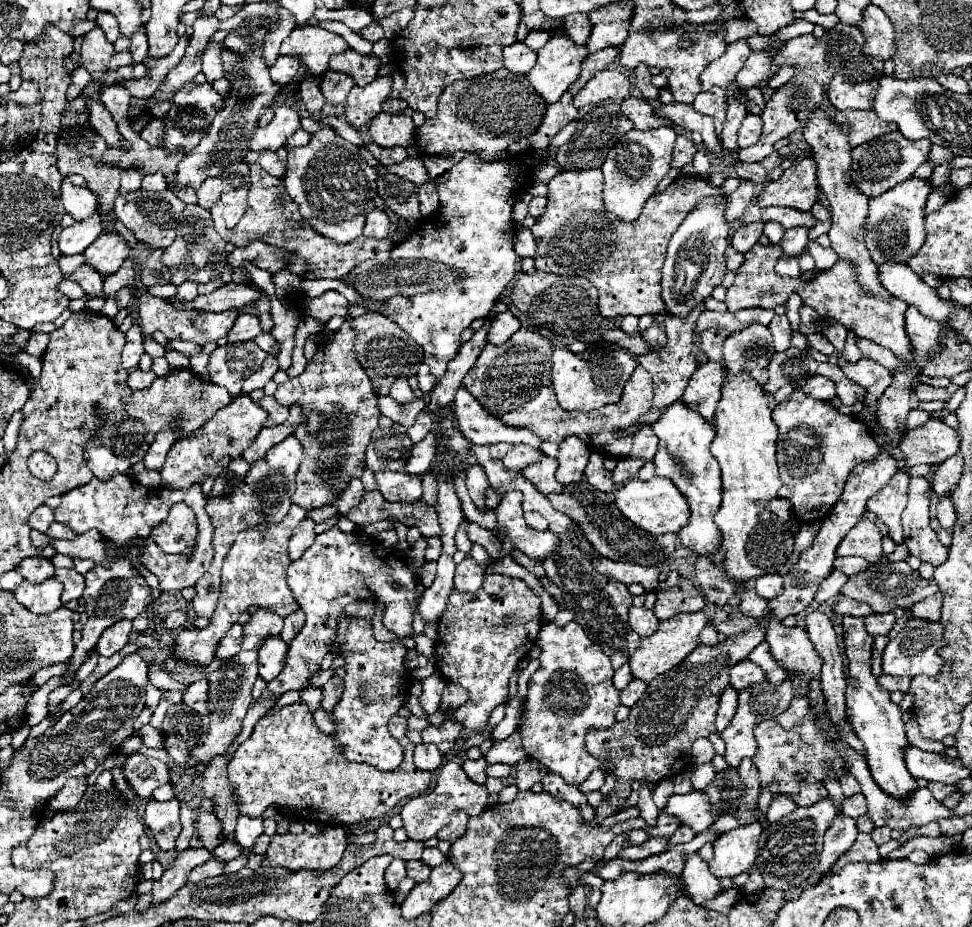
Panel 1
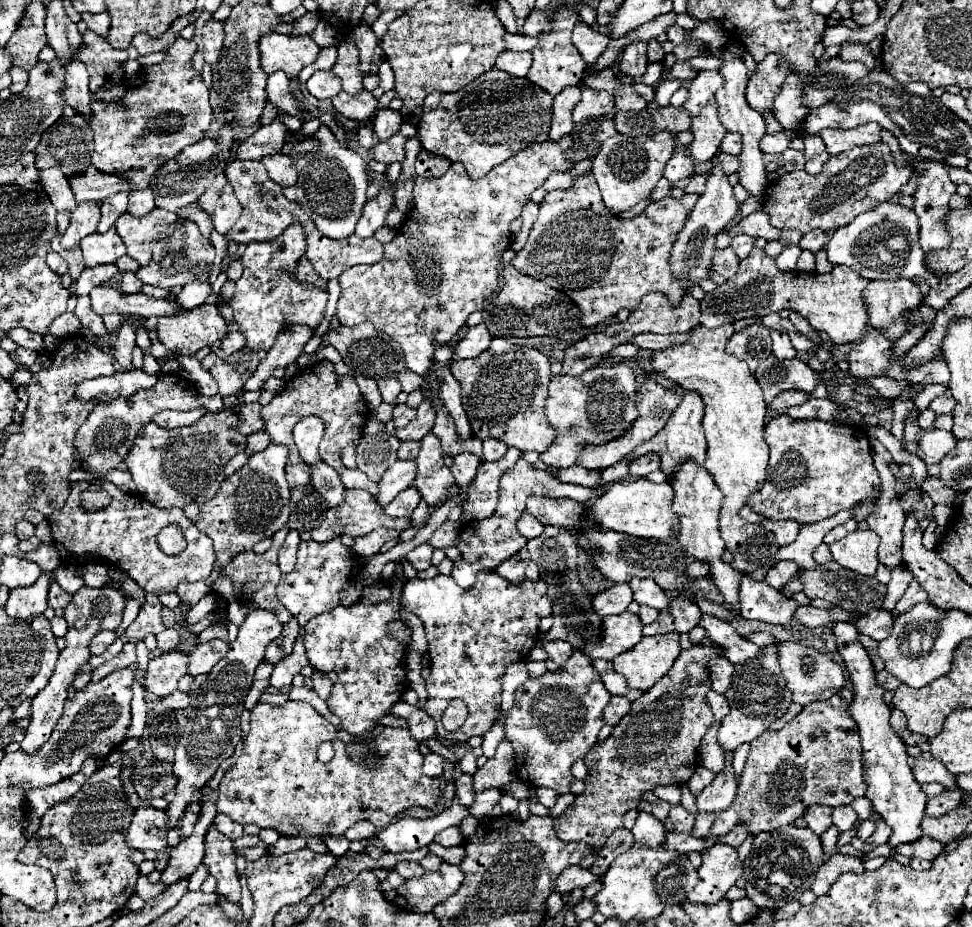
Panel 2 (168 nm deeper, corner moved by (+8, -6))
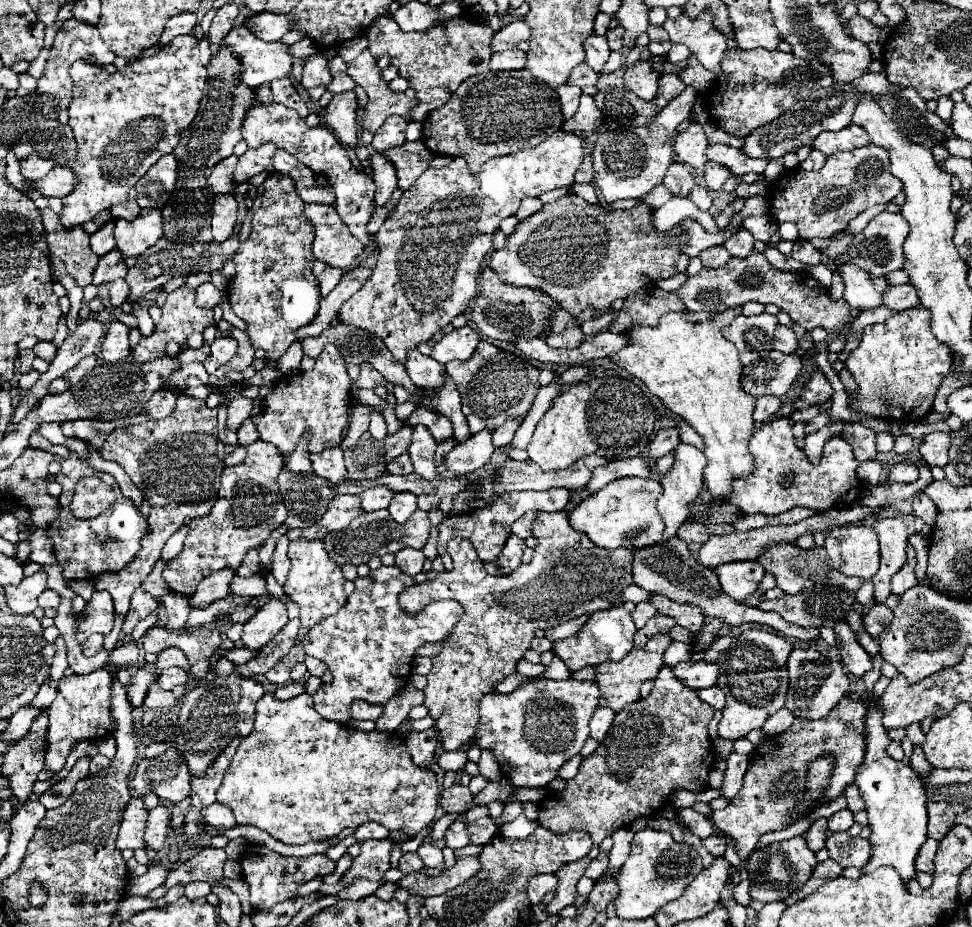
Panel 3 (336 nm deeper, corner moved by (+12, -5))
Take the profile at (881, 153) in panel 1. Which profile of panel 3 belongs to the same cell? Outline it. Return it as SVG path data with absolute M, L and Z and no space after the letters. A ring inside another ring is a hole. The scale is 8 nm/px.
M860 146L856 150L832 154L826 160L826 166L818 172L806 172L802 168L788 170L784 176L780 176L776 182L768 186L768 200L770 200L770 214L778 222L796 222L800 238L802 240L814 240L814 238L832 238L832 234L844 230L852 218L856 218L860 212L876 206L876 204L888 204L892 202L898 192L902 190L902 184L898 178L890 172L890 160L888 152L882 146Z

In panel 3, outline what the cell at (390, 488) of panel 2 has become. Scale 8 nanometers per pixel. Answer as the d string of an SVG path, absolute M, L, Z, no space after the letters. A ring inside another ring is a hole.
M386 486L368 488L360 494L360 508L362 508L362 512L376 512L376 510L388 508L392 496L394 494Z

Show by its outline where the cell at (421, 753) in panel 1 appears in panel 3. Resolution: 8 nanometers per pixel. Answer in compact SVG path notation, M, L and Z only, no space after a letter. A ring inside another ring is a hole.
M462 746L462 748L454 750L454 752L444 752L444 754L438 758L438 766L440 766L442 770L460 770L460 768L464 768L466 762L468 762L466 752L468 752L468 746Z

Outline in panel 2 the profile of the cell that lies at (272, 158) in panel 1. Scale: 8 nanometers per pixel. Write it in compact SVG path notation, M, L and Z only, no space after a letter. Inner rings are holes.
M276 153L276 155L266 155L264 159L260 159L270 175L272 181L276 181L278 185L282 187L290 187L296 183L298 175L296 175L296 169L292 167L292 161L288 155L282 155L282 153Z

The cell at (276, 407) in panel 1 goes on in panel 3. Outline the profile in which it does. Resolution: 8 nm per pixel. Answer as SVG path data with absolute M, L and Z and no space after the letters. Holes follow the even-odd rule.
M236 396L228 402L228 420L226 426L230 430L238 430L238 426L250 416L250 408L252 408L252 400L246 396Z

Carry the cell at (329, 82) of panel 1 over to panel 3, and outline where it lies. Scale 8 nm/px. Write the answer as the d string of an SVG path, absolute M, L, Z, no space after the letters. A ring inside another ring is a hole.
M312 54L308 58L304 58L304 74L300 84L304 88L314 88L314 86L328 86L332 82L332 76L328 72L328 60L326 56Z

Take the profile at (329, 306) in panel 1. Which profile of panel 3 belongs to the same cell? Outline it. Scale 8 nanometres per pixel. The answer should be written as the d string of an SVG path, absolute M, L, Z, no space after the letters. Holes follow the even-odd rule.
M270 174L264 180L264 194L262 194L262 206L252 216L252 230L248 240L244 240L234 254L236 262L236 276L232 278L228 286L228 300L232 304L232 310L238 318L242 318L248 326L248 336L254 344L254 348L262 348L272 360L278 360L292 344L292 332L296 332L300 326L306 326L316 318L318 314L318 302L320 302L320 288L318 280L312 274L312 262L316 260L312 254L312 242L314 242L314 230L312 222L308 222L304 214L304 200L296 194L296 184L286 174Z

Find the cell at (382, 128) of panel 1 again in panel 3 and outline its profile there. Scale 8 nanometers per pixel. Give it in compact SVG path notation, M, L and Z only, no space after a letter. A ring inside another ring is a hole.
M422 140L388 148L384 154L394 162L398 172L398 184L404 190L408 190L414 184L414 180L430 166L430 160L434 158L432 150L428 150L428 146L424 146Z

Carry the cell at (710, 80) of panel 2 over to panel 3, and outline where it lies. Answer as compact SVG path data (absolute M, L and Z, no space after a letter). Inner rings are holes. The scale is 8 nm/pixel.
M686 88L674 100L662 108L656 118L642 128L616 128L598 134L598 140L592 148L592 168L596 186L602 190L608 204L624 198L640 198L648 194L654 186L662 184L662 178L672 164L672 146L676 138L677 127L691 114L696 100L696 90Z

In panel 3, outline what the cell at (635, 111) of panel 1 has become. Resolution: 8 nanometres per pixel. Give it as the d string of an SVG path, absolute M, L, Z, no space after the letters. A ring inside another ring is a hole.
M638 60L628 66L624 73L624 85L644 100L652 100L658 90L658 74L652 70L650 61Z

